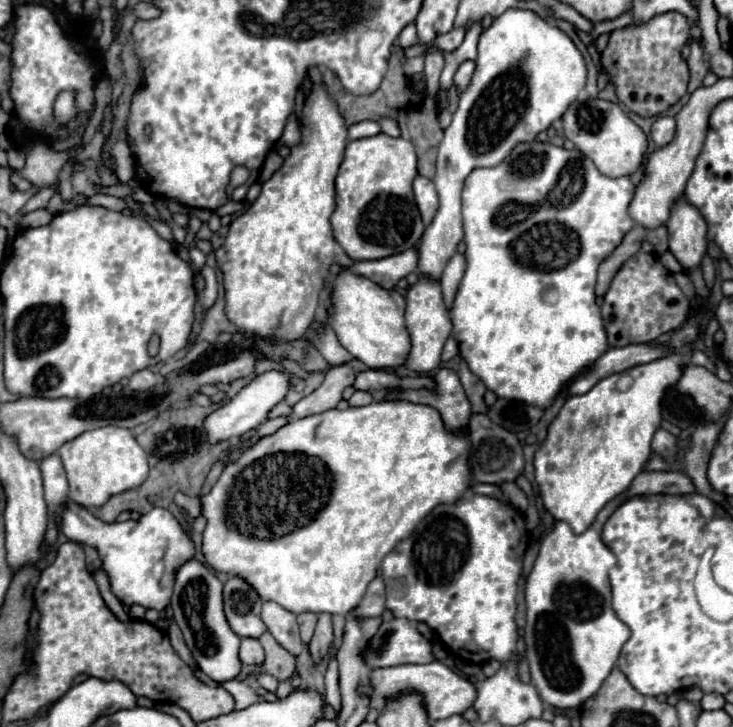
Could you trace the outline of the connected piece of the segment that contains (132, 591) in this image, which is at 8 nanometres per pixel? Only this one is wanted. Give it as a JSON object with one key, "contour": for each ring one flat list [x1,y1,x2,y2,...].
{"contour":[[65,500,61,506,61,532,69,540,91,546,99,552,111,592,125,606,139,604,143,608,165,610,173,594,175,570,193,556,193,542,183,532,175,516,165,508,153,508,137,522,127,520,109,524,73,500]]}

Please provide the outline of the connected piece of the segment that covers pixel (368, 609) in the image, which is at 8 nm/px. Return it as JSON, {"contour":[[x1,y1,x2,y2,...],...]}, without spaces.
{"contour":[[377,576,367,586,367,592,355,610,357,610,357,616,381,616,383,614,383,610,385,610,385,582,381,576]]}

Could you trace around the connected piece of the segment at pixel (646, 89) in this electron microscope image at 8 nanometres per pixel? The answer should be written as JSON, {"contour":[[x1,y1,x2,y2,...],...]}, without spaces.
{"contour":[[667,12,665,16,657,16,657,20,649,20,649,24,641,24,641,28,627,26,623,30,613,30,607,48,601,54,605,70,611,74,611,82,617,88,619,100,635,114,639,116,657,116,665,112,669,106,673,106,685,92,687,92,687,82,689,82,689,70,687,64,681,58,681,48,689,40,689,30,691,22,687,16,679,12]]}

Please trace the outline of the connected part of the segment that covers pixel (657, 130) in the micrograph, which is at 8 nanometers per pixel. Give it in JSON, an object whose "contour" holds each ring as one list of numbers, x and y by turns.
{"contour":[[659,116,651,126,651,140,657,148,669,144,675,136,675,118,673,116]]}

